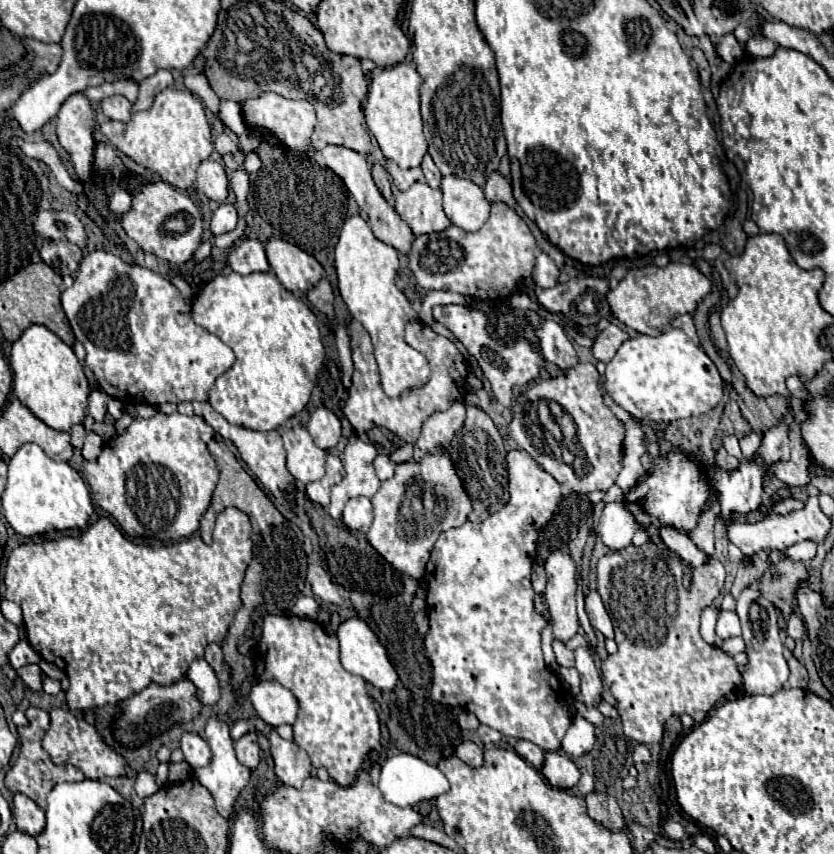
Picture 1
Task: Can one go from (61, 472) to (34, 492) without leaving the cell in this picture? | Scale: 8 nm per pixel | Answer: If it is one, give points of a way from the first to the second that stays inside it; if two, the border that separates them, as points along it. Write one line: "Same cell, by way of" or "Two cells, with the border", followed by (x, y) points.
Same cell, by way of (54, 475)

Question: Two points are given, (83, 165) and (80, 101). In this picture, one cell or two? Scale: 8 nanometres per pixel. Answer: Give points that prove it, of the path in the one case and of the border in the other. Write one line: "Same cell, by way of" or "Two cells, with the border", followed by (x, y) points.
Same cell, by way of (80, 133)

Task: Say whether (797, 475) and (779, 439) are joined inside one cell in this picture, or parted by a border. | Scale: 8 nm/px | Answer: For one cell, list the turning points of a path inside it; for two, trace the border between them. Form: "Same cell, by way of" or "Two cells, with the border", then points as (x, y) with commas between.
Two cells, with the border (770, 466), (781, 461), (789, 460), (790, 424), (795, 418), (795, 412), (792, 409), (790, 409)

